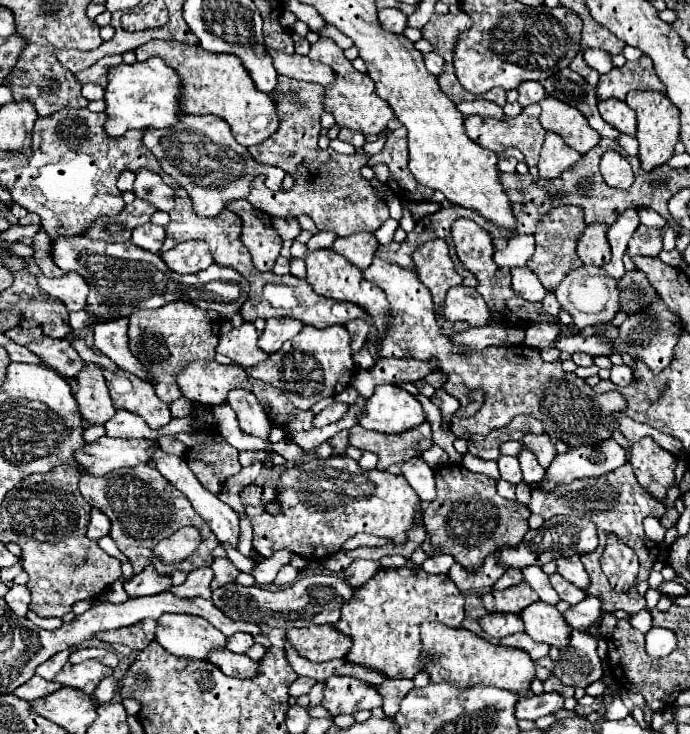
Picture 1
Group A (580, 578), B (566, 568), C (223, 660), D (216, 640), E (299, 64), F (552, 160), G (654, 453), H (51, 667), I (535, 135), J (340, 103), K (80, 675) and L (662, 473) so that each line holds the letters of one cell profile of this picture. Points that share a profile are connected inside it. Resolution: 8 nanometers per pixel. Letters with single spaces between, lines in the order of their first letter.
A B
C
D
E
F
G L
H
I
J
K

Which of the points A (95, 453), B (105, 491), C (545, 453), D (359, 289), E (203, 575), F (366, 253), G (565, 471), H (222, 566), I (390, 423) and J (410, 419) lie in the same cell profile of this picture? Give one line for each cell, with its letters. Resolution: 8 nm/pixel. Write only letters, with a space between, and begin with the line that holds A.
A
B
C
D
E
F
G
H
I J

